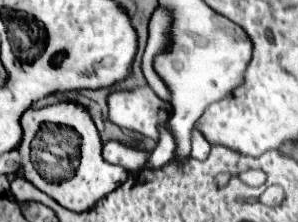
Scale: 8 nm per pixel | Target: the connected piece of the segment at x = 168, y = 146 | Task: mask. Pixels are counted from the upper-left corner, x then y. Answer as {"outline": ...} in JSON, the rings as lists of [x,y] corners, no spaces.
{"outline":[[[167,122],[159,124],[159,142],[157,142],[157,148],[151,152],[151,158],[149,158],[149,168],[159,168],[159,166],[165,166],[173,154],[175,154],[175,140],[167,128]]]}

